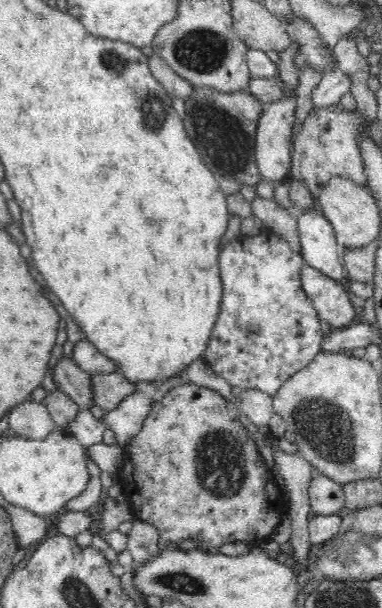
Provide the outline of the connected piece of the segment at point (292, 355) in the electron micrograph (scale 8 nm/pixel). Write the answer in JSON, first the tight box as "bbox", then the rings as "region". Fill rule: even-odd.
{"bbox":[204,233,324,395],"region":[[[275,233],[243,235],[243,240],[229,241],[220,251],[222,303],[204,357],[214,372],[231,386],[274,395],[285,379],[306,367],[321,351],[324,338],[321,324],[316,310],[300,288],[300,268],[304,264],[303,257],[295,254],[289,243]]]}

